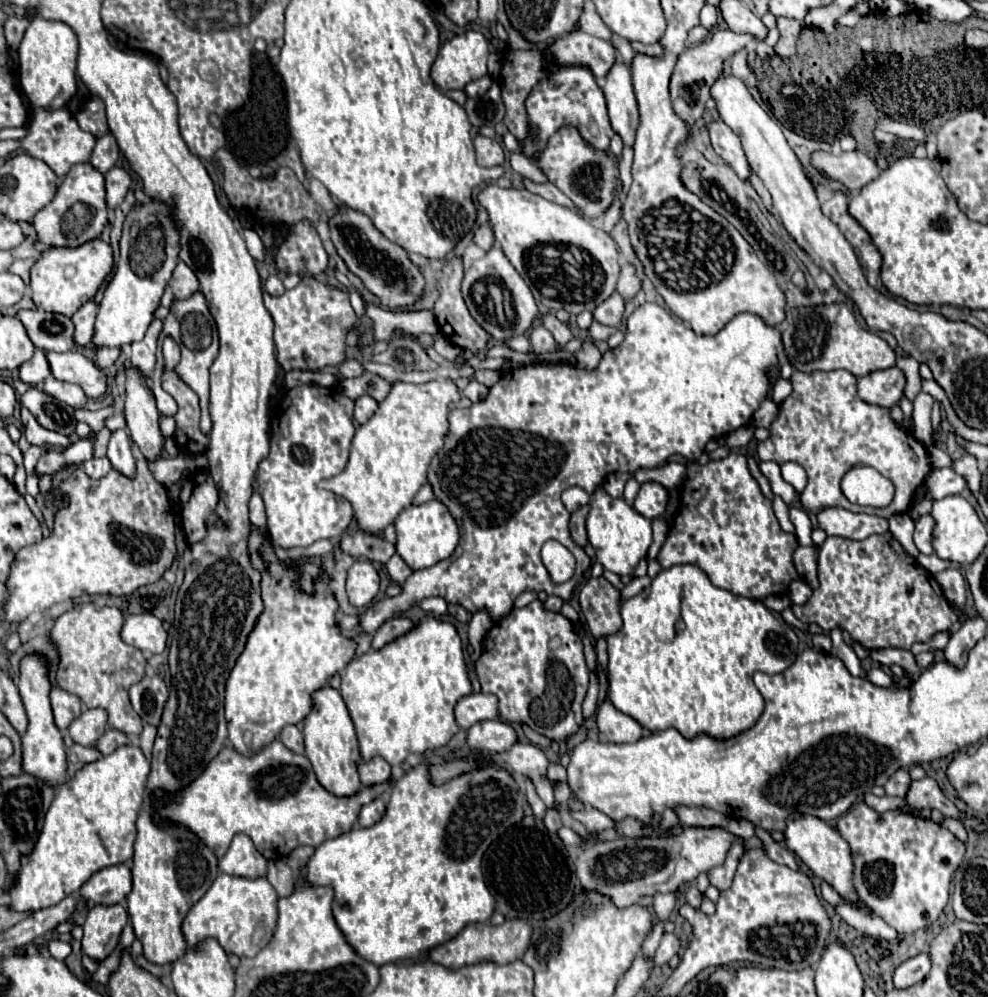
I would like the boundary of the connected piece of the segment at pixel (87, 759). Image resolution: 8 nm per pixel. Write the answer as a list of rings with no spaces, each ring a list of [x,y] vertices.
[[[72,745],[70,749],[66,749],[66,753],[68,753],[68,775],[70,777],[74,777],[76,771],[82,769],[84,765],[102,757],[94,747],[82,747],[82,745]]]

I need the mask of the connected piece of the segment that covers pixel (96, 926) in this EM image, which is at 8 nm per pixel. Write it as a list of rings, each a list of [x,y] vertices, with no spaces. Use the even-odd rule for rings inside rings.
[[[96,905],[88,911],[82,937],[82,953],[94,961],[104,961],[118,945],[122,927],[128,923],[122,905]]]

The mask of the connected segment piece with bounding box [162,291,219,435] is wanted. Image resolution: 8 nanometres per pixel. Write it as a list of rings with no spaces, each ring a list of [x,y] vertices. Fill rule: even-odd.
[[[200,291],[190,295],[186,301],[174,301],[170,305],[170,313],[164,319],[164,329],[162,329],[162,337],[166,337],[166,335],[172,335],[182,349],[180,363],[174,367],[174,371],[198,395],[200,411],[202,411],[200,413],[200,429],[202,429],[204,435],[208,435],[210,429],[212,429],[212,421],[210,421],[210,415],[208,415],[208,387],[210,387],[208,385],[208,369],[218,355],[219,336],[215,321],[210,311],[208,311],[206,299]],[[188,313],[194,313],[194,317],[186,317],[186,321],[182,321],[184,315],[188,315]]]

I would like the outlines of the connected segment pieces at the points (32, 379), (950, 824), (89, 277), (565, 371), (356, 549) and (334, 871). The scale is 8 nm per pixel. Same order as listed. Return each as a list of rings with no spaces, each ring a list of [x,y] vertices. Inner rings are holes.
[[[36,349],[32,359],[22,363],[20,369],[18,369],[18,375],[24,383],[28,383],[30,387],[36,387],[40,385],[48,375],[50,375],[50,365],[46,361],[46,355],[42,349]]]
[[[944,819],[942,825],[944,825],[950,833],[954,833],[960,841],[968,843],[968,833],[966,833],[966,829],[964,829],[964,825],[962,825],[960,821],[956,821],[956,819]]]
[[[94,239],[76,249],[50,247],[42,253],[42,257],[32,267],[32,273],[30,273],[32,301],[42,311],[72,317],[86,301],[94,299],[96,291],[100,289],[104,279],[110,275],[112,267],[114,267],[112,247],[104,243],[102,239]]]
[[[646,303],[642,307],[638,307],[630,317],[628,317],[628,329],[626,329],[626,337],[624,341],[620,343],[620,347],[612,349],[612,351],[606,351],[606,355],[602,357],[600,365],[594,369],[594,371],[586,371],[586,369],[578,369],[574,365],[566,365],[566,363],[560,363],[560,365],[524,365],[524,367],[518,367],[510,373],[504,373],[500,377],[500,381],[496,385],[490,387],[490,393],[484,401],[480,403],[474,403],[472,407],[468,409],[452,409],[448,413],[448,433],[444,437],[444,447],[442,451],[432,459],[430,463],[430,469],[428,469],[428,481],[432,483],[434,487],[434,495],[436,499],[440,499],[448,509],[450,513],[454,515],[454,519],[458,521],[458,527],[460,527],[460,543],[456,547],[456,553],[452,553],[452,556],[446,560],[440,561],[434,566],[427,569],[418,569],[414,571],[406,583],[402,585],[402,593],[396,595],[396,597],[388,597],[388,599],[380,599],[376,601],[372,607],[368,607],[364,613],[358,615],[358,631],[360,633],[368,633],[372,635],[384,621],[388,621],[390,617],[406,611],[412,603],[418,603],[420,599],[426,599],[426,597],[442,597],[446,599],[446,603],[460,603],[462,607],[466,607],[470,613],[476,613],[480,609],[488,609],[492,613],[492,619],[498,621],[502,617],[506,617],[512,607],[514,607],[514,599],[522,593],[522,591],[546,591],[546,593],[554,593],[558,597],[562,597],[564,601],[570,599],[578,579],[582,577],[582,573],[590,567],[590,557],[584,553],[584,549],[580,545],[576,545],[570,537],[569,521],[571,514],[563,506],[561,501],[561,493],[564,489],[572,487],[572,485],[580,485],[584,491],[592,493],[602,481],[604,481],[604,475],[610,473],[610,467],[612,467],[612,473],[616,471],[638,471],[638,469],[654,469],[654,467],[662,467],[666,463],[666,459],[674,453],[680,453],[692,461],[696,461],[702,451],[704,451],[704,445],[710,441],[710,439],[716,439],[716,437],[724,437],[740,427],[744,427],[754,411],[760,407],[760,403],[768,397],[770,393],[770,387],[772,387],[772,381],[770,381],[770,371],[776,367],[778,359],[776,359],[776,345],[780,343],[780,331],[776,327],[768,327],[758,315],[752,315],[752,313],[740,313],[736,315],[716,337],[706,337],[706,335],[696,335],[690,327],[686,327],[682,321],[678,321],[676,317],[672,317],[670,313],[666,313],[660,305],[654,305],[654,303]],[[548,539],[558,539],[564,547],[568,547],[572,551],[572,555],[576,557],[576,575],[562,583],[562,585],[556,585],[552,583],[542,559],[540,559],[540,549],[542,545],[548,541]]]
[[[360,529],[344,531],[338,539],[338,545],[346,555],[352,555],[356,559],[378,561],[378,563],[386,563],[396,553],[392,543],[388,543],[378,535],[364,533]]]
[[[488,761],[492,765],[486,765],[484,769],[478,769],[478,771],[472,771],[472,773],[464,773],[456,779],[450,779],[448,783],[436,787],[430,783],[430,777],[428,777],[428,763],[420,763],[416,765],[414,769],[410,769],[408,773],[404,773],[394,785],[392,785],[392,793],[390,793],[390,801],[386,805],[386,813],[384,817],[372,825],[372,827],[366,827],[366,829],[352,829],[336,839],[328,839],[324,841],[322,845],[316,847],[314,855],[308,859],[306,863],[306,881],[314,887],[324,887],[324,885],[330,885],[334,889],[334,900],[332,903],[332,913],[334,919],[336,919],[336,925],[338,929],[342,931],[346,943],[360,955],[364,957],[366,961],[374,963],[374,965],[386,965],[386,963],[392,963],[392,961],[398,961],[398,959],[414,959],[418,957],[420,953],[424,951],[430,951],[446,941],[450,941],[452,937],[456,937],[468,923],[484,923],[490,919],[490,915],[494,913],[494,897],[490,895],[490,891],[486,889],[486,883],[482,879],[482,873],[480,873],[480,859],[482,859],[482,853],[488,849],[488,843],[494,841],[498,835],[502,835],[506,831],[506,827],[510,825],[510,821],[520,821],[522,815],[524,815],[524,807],[526,807],[526,795],[524,791],[520,789],[520,785],[516,783],[516,779],[506,773],[506,769],[502,769],[500,765],[496,765],[494,761]]]

